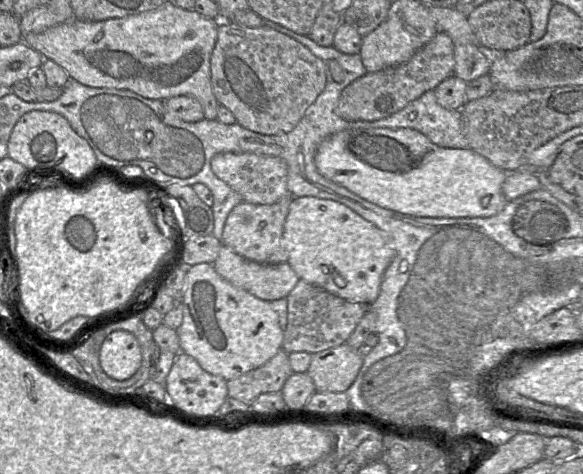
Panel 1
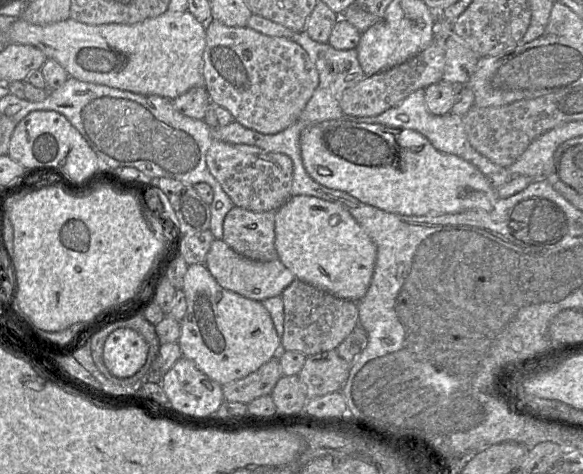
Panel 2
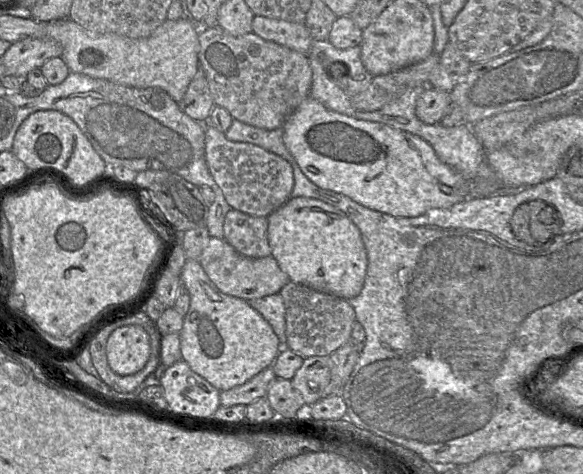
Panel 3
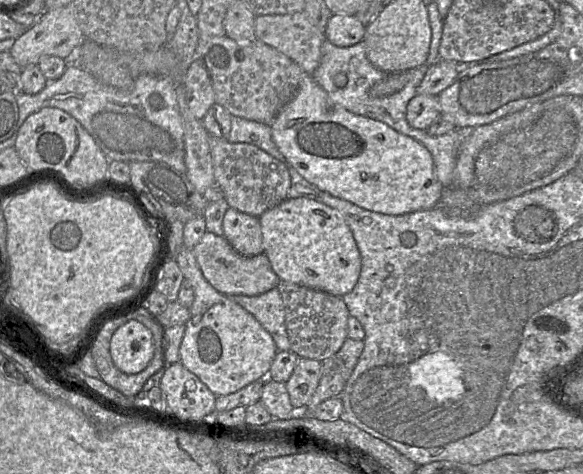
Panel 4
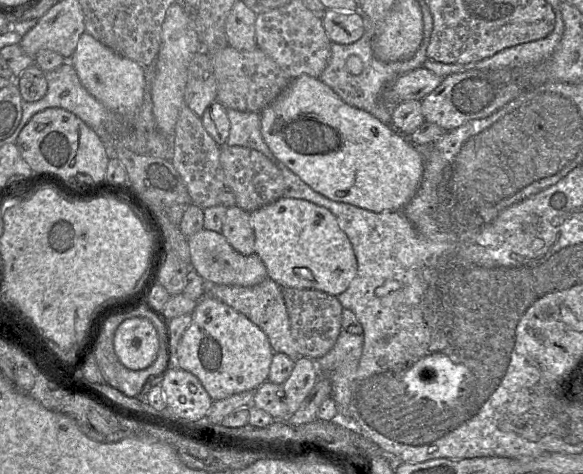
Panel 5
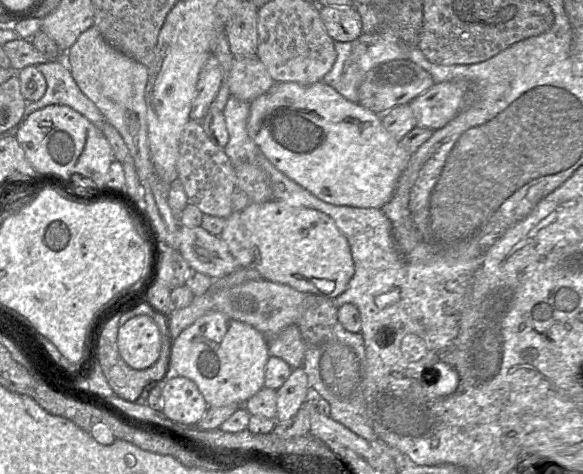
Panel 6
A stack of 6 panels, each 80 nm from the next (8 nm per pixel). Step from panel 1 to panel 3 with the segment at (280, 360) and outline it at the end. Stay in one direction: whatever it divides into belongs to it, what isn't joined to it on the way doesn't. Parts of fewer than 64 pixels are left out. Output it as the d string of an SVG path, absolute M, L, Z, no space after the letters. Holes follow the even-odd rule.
M272 366L265 368L242 385L220 392L220 405L231 407L234 405L248 406L252 402L265 398L271 383L276 379Z

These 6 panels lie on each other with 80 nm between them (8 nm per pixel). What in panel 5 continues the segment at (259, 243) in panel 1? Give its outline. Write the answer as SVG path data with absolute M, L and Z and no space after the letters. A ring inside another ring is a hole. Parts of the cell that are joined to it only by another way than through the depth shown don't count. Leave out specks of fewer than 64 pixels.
M238 206L227 209L222 234L229 244L240 254L255 254L255 232L250 213Z

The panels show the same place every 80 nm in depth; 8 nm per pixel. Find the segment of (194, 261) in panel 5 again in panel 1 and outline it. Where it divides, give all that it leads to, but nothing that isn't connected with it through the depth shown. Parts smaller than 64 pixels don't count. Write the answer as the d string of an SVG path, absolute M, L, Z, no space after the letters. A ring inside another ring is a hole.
M222 245L213 265L223 279L264 301L286 298L300 279L287 262L280 264L257 263L242 257L225 245Z

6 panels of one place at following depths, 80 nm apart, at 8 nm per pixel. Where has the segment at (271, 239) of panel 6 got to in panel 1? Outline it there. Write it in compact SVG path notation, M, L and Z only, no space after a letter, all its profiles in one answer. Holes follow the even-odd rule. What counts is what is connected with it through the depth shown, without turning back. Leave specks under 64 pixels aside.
M311 196L293 198L284 224L283 240L285 249L288 252L287 263L291 266L291 268L299 276L300 279L305 280L306 282L309 282L310 284L315 285L320 289L323 289L331 293L332 295L335 295L348 302L358 303L362 305L370 305L376 300L379 294L379 288L384 272L394 257L394 249L389 244L387 236L382 233L377 227L375 227L372 223L366 221L354 211L352 211L350 208L337 201L329 199L320 199Z

